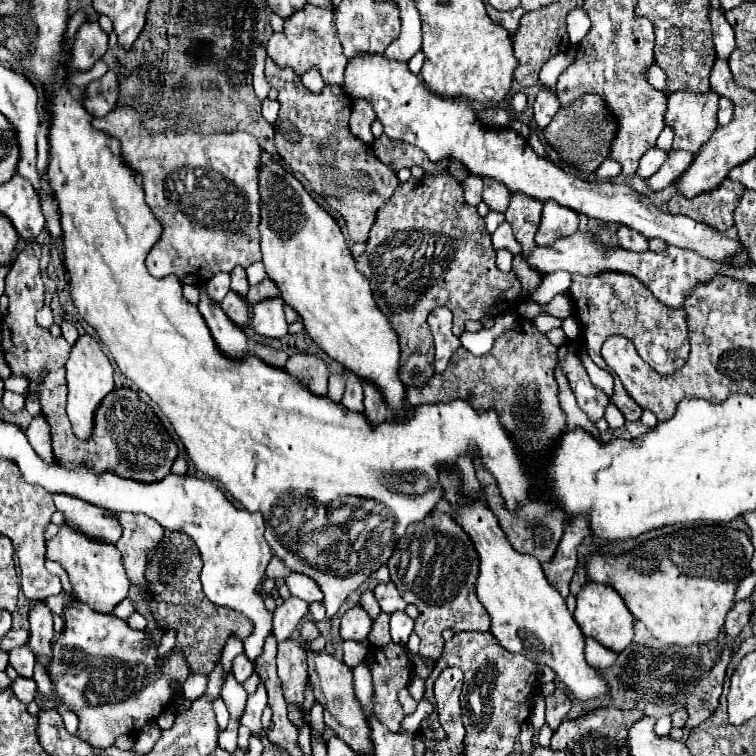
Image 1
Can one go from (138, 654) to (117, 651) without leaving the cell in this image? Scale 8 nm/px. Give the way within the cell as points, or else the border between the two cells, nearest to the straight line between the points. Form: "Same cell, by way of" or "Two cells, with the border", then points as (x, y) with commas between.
Same cell, by way of (127, 656)

